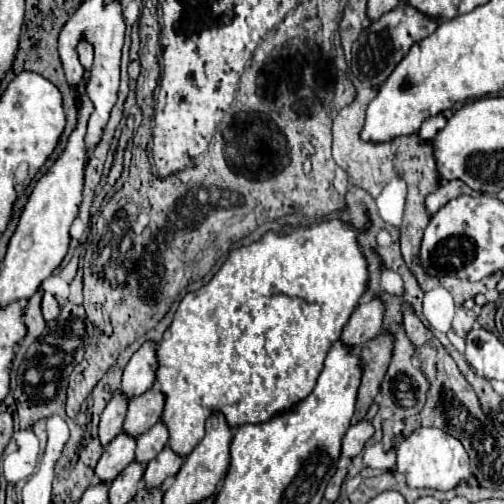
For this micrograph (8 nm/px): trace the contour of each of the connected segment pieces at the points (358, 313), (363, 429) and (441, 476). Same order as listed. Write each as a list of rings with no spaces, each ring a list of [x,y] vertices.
[[[379,297],[367,299],[357,305],[353,311],[349,323],[343,329],[343,343],[351,345],[355,349],[361,349],[369,339],[381,333],[383,329],[383,313],[385,305]]]
[[[359,421],[359,423],[351,425],[343,437],[341,455],[343,457],[357,457],[373,433],[375,433],[375,429],[373,429],[371,421]]]
[[[421,427],[413,431],[397,447],[397,471],[405,475],[409,487],[429,487],[439,491],[449,491],[459,483],[465,483],[471,475],[469,455],[459,439],[439,431],[435,427]]]

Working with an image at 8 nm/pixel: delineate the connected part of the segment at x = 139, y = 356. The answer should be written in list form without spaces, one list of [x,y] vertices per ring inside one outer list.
[[[145,341],[135,355],[129,359],[125,373],[123,373],[123,385],[121,391],[127,397],[137,397],[153,387],[155,383],[155,367],[159,367],[157,359],[157,343]]]

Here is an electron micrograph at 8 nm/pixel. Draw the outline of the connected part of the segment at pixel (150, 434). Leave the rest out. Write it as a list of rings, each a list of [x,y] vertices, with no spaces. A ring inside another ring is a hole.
[[[157,421],[149,431],[137,437],[137,451],[135,451],[137,461],[147,465],[167,445],[167,439],[169,439],[167,425],[163,421]]]

